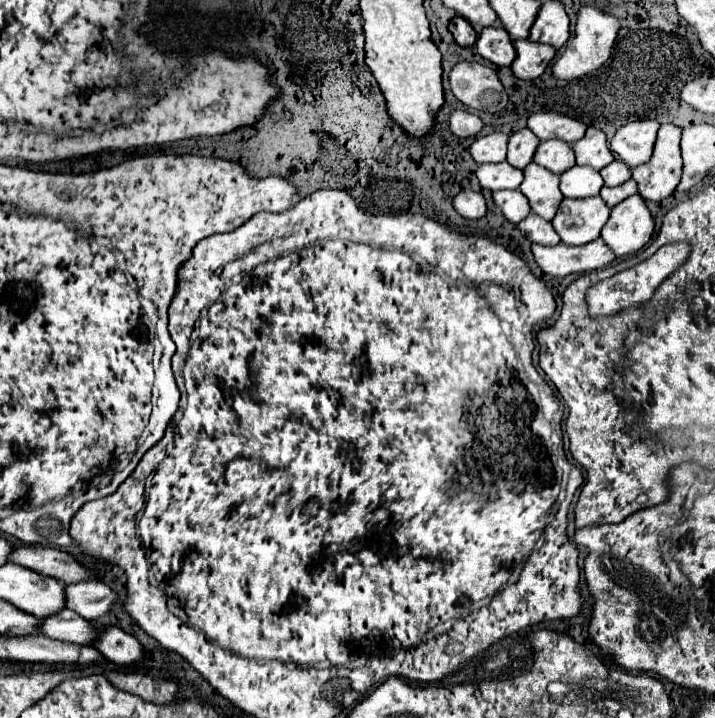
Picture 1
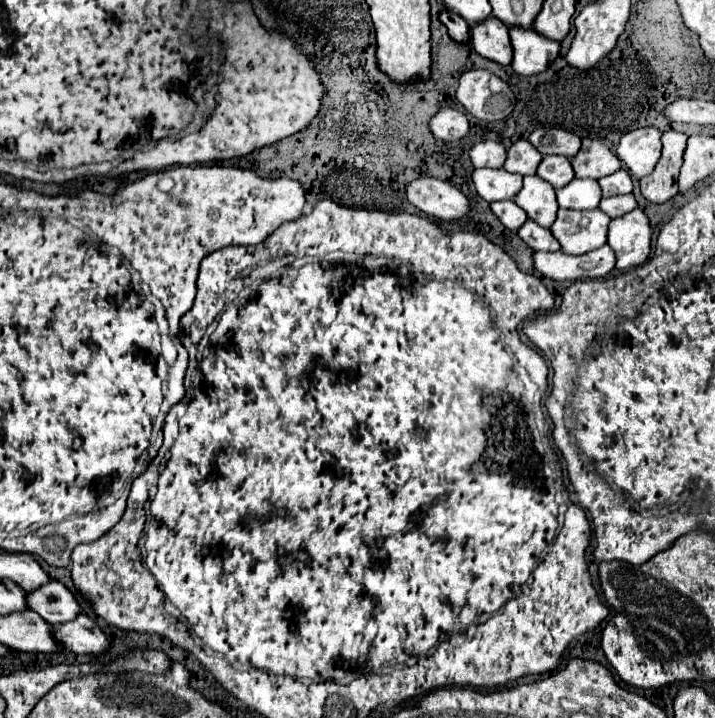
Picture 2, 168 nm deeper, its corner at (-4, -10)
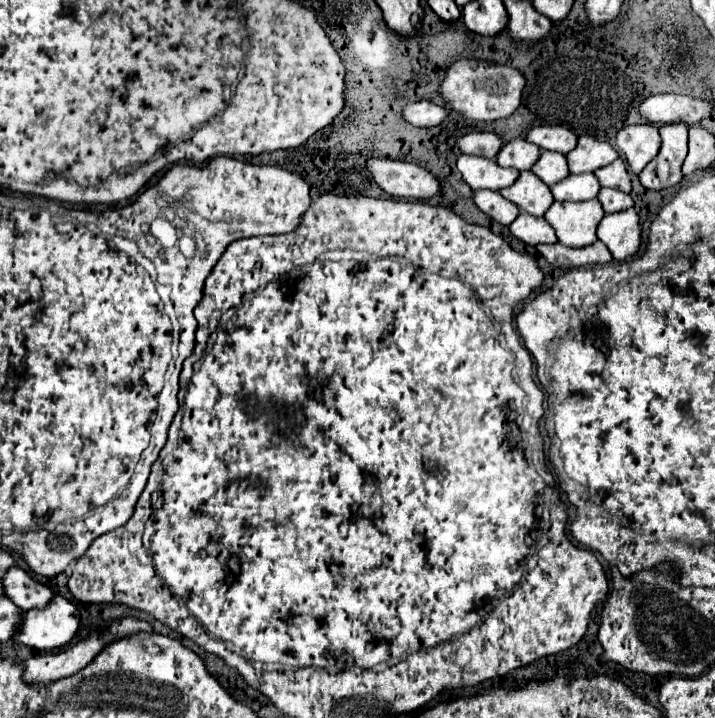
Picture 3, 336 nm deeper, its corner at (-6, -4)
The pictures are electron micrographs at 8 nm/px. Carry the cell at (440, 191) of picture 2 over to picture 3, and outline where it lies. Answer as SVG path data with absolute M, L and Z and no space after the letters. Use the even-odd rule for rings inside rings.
M370 158L366 160L366 170L380 190L392 198L426 200L434 194L440 194L438 180L424 168L410 162Z

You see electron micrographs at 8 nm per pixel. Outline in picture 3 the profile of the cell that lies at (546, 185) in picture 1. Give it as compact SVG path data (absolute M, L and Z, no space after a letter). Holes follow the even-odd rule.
M528 170L520 172L518 180L512 186L500 190L500 194L512 204L516 204L520 210L526 210L532 216L544 216L544 212L554 202L550 188Z

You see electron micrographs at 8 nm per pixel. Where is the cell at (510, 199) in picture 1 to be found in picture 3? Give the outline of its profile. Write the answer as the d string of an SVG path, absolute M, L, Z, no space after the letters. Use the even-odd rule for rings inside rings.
M472 190L472 202L480 212L504 226L512 224L512 220L516 220L516 216L520 214L520 210L512 202L504 200L494 190Z

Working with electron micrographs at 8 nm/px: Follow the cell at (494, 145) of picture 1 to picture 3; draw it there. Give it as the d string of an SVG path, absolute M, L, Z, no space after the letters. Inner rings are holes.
M470 132L460 136L456 140L456 146L460 148L462 154L494 158L502 148L502 140L492 132Z

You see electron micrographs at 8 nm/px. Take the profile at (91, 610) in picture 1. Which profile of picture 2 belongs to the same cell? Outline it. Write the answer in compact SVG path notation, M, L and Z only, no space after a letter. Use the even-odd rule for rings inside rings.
M50 582L36 592L30 592L28 606L52 626L74 620L78 614L82 614L82 606L78 604L76 596L62 582Z

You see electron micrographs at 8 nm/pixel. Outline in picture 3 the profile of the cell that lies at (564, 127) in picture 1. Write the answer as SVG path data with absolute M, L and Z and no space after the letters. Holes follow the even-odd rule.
M536 126L526 134L526 140L540 150L554 150L568 154L576 148L576 136L564 126Z

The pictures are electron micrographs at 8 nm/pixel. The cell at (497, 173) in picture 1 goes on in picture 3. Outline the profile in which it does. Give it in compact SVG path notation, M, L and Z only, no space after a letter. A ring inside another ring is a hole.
M460 156L456 160L456 168L462 174L462 180L472 188L490 188L490 190L502 190L506 186L512 186L518 178L516 168L502 168L490 158L480 156Z

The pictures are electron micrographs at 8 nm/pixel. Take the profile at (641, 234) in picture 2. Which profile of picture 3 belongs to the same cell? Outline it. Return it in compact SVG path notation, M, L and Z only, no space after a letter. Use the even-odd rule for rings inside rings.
M634 208L606 214L598 224L598 240L606 244L616 262L632 258L640 248L640 224Z

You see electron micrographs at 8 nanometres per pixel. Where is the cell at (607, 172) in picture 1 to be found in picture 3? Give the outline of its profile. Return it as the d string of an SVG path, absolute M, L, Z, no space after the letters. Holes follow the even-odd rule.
M620 158L614 160L612 164L604 166L604 168L598 168L594 174L602 186L616 188L622 192L630 192L630 176L626 172L626 164Z

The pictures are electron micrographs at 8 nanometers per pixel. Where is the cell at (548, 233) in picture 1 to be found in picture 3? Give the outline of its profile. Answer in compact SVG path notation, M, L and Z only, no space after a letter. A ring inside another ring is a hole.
M520 212L520 216L508 228L516 238L520 238L522 242L526 242L530 246L556 242L556 234L554 234L552 226L544 218L530 216L526 212Z

